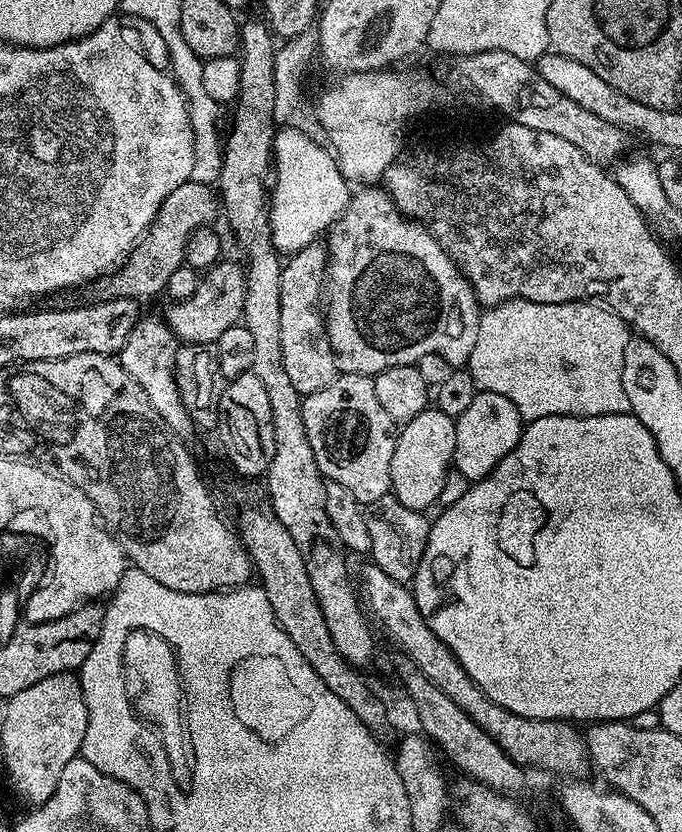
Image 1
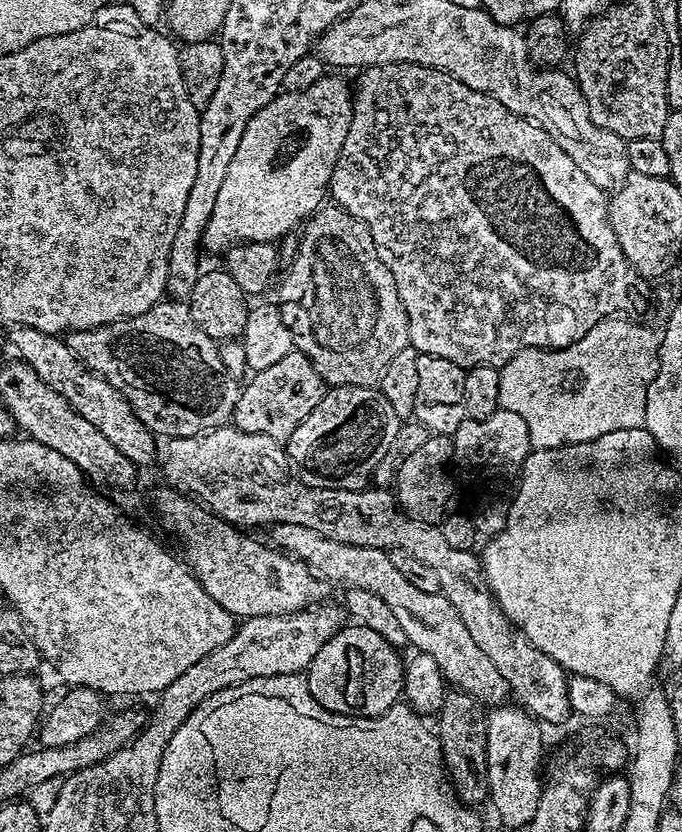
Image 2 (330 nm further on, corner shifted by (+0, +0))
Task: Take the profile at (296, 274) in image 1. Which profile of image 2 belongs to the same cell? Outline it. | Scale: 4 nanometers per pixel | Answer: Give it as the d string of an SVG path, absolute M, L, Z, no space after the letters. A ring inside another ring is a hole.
M339 206L328 207L321 207L307 221L296 257L287 265L288 273L280 284L278 307L282 322L286 322L292 335L293 349L310 358L325 385L376 388L394 354L409 347L406 310L402 306L402 298L398 298L394 274L390 274L382 258L378 258L374 238L370 238L367 226Z

